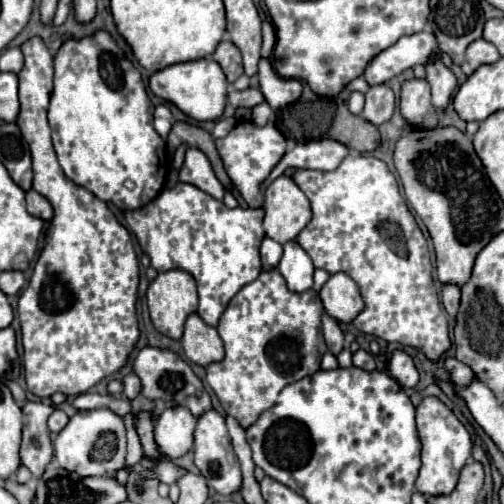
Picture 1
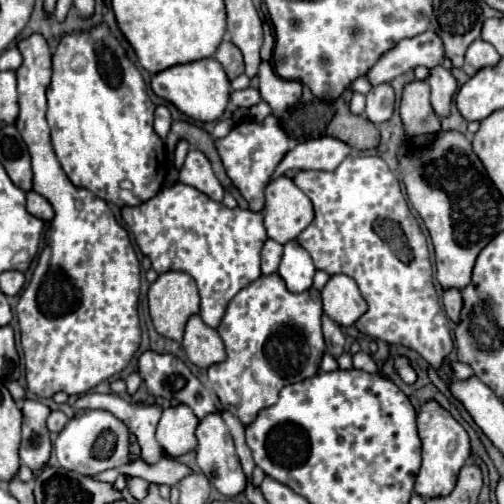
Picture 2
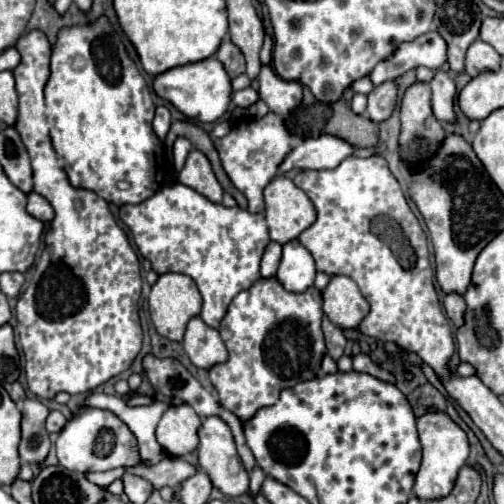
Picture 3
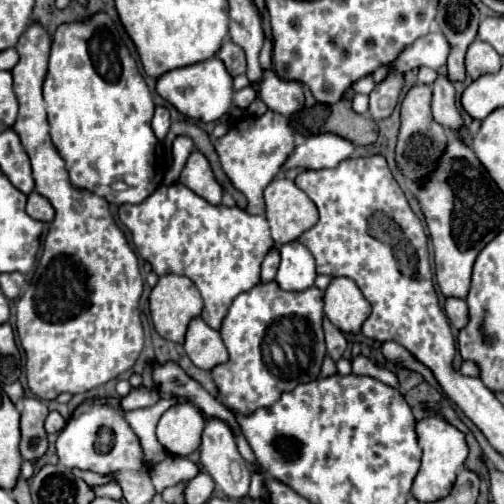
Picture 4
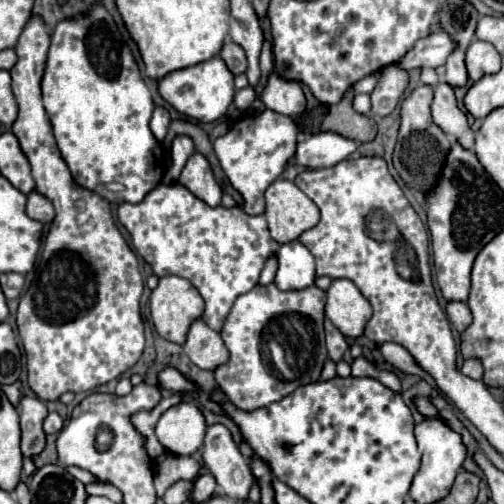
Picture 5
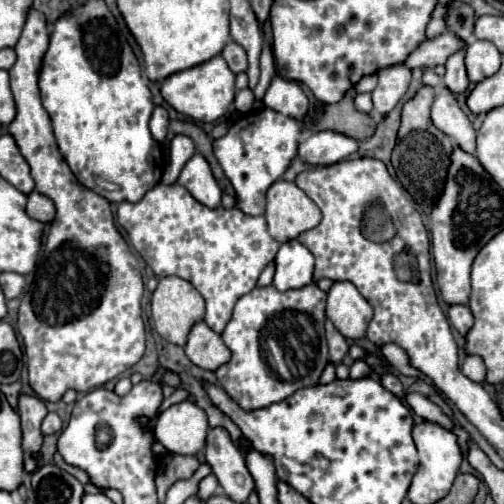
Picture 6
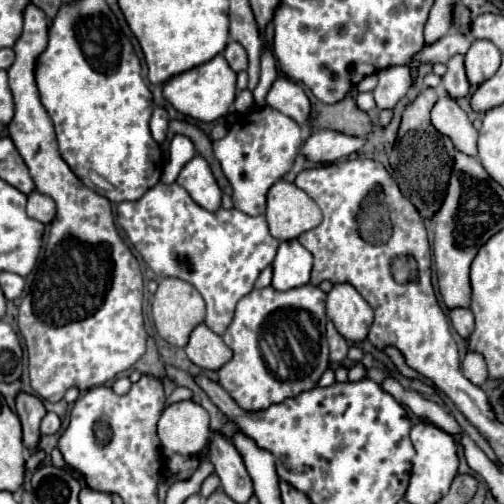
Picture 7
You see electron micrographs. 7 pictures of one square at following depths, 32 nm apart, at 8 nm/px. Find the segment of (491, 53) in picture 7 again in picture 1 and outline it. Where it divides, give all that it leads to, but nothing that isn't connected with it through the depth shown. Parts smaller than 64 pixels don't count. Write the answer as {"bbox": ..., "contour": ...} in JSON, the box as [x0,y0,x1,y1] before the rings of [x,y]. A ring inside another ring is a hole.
{"bbox":[462,40,500,74],"contour":[[[474,40],[468,50],[466,50],[466,60],[462,64],[462,72],[464,74],[472,74],[478,66],[482,64],[494,64],[500,60],[500,54],[496,52],[496,46],[494,44],[488,44],[486,40]]]}

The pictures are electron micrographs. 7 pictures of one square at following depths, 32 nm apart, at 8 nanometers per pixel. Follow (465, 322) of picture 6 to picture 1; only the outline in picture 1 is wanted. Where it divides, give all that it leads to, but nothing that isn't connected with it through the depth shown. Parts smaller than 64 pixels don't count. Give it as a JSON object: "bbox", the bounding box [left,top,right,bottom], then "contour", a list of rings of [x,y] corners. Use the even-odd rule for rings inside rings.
{"bbox":[442,286,460,318],"contour":[[[442,286],[442,304],[446,308],[446,312],[456,318],[456,312],[458,312],[458,306],[460,306],[460,288],[458,286]]]}

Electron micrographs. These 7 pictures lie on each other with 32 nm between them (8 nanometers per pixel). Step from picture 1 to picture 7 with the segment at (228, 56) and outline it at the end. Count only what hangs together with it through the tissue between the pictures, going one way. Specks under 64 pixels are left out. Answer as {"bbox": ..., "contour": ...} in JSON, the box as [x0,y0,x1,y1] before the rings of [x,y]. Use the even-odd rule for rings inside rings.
{"bbox":[224,42,248,72],"contour":[[[228,42],[226,50],[224,50],[224,58],[228,60],[230,68],[234,72],[240,72],[240,70],[246,70],[248,68],[248,56],[246,56],[246,50],[238,44],[238,42]]]}

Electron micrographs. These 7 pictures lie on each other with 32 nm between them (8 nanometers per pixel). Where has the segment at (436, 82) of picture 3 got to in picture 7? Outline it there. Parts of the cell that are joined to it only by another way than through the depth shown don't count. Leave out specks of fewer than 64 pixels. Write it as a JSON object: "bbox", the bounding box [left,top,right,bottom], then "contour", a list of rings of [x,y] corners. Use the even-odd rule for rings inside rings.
{"bbox":[432,94,478,158],"contour":[[[442,94],[442,98],[436,102],[436,108],[432,108],[432,124],[440,134],[454,142],[456,150],[474,158],[478,156],[478,132],[466,112],[448,94]]]}

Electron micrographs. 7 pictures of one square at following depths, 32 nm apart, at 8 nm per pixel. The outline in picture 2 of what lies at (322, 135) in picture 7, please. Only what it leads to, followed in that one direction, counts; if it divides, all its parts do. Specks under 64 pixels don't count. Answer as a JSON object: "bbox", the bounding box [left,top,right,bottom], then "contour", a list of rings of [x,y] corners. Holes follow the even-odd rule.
{"bbox":[272,136,352,178],"contour":[[[322,136],[316,140],[306,140],[300,142],[294,150],[290,150],[284,160],[278,164],[276,172],[272,178],[282,176],[286,170],[332,170],[336,168],[352,148],[338,138],[332,136]]]}

